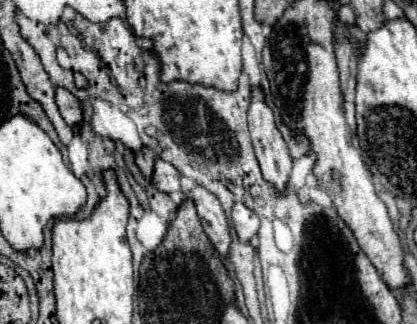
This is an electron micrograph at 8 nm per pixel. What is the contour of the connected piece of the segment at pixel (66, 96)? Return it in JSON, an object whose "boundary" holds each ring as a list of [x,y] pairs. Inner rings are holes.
{"boundary":[[[56,86],[56,104],[60,108],[62,118],[72,126],[78,128],[82,122],[82,110],[80,110],[80,102],[76,96],[72,96],[68,90]]]}

